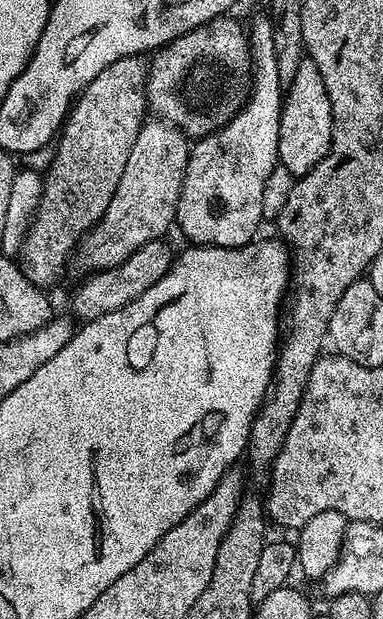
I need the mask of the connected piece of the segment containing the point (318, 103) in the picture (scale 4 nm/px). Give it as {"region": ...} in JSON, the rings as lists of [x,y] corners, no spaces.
{"region":[[[302,58],[293,72],[293,77],[288,77],[287,91],[283,96],[281,106],[281,121],[279,122],[279,142],[277,143],[277,159],[280,167],[287,169],[295,178],[306,176],[317,163],[327,154],[331,146],[331,130],[333,129],[333,111],[331,98],[327,98],[327,86],[323,86],[323,74],[319,74],[319,66],[308,58]]]}

